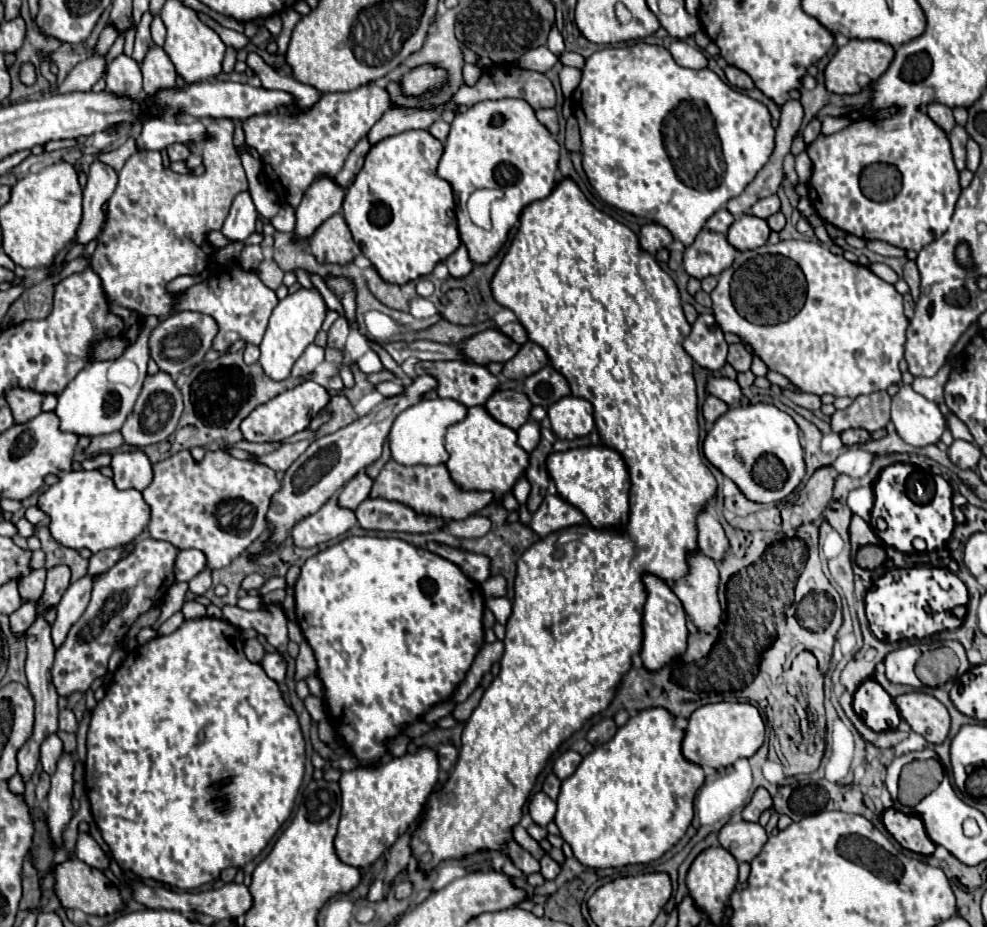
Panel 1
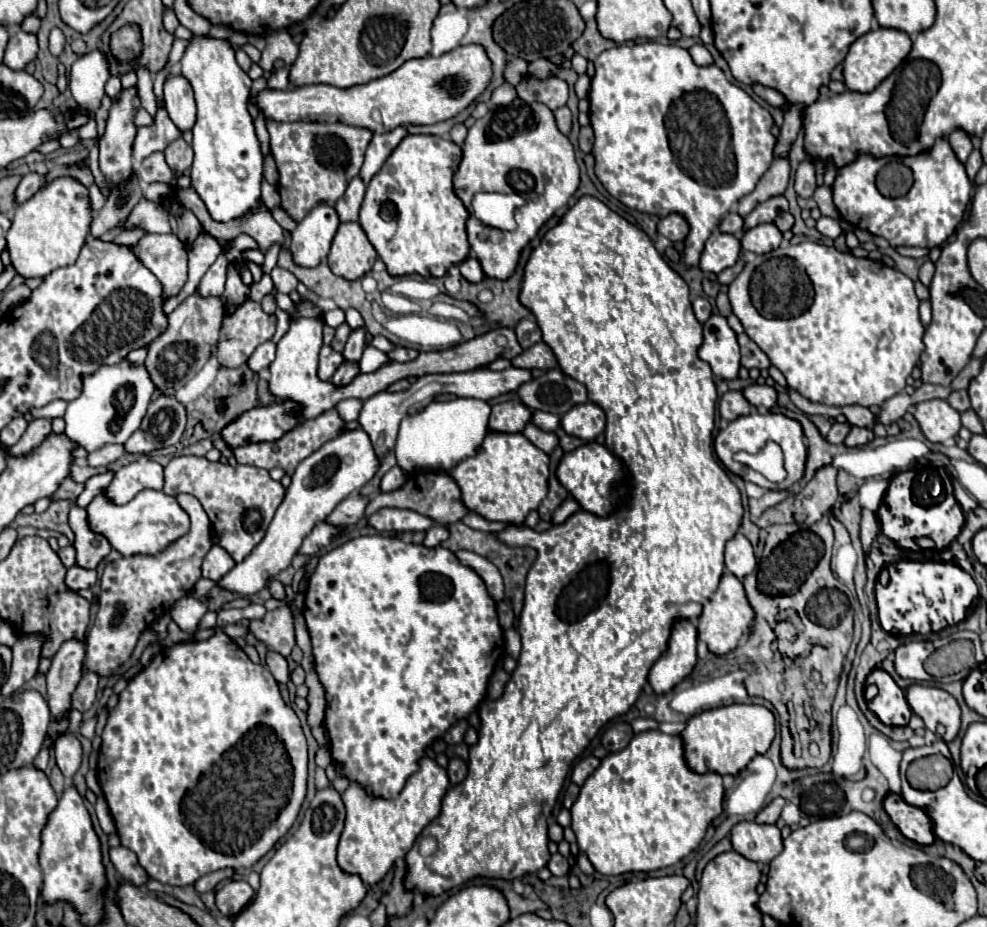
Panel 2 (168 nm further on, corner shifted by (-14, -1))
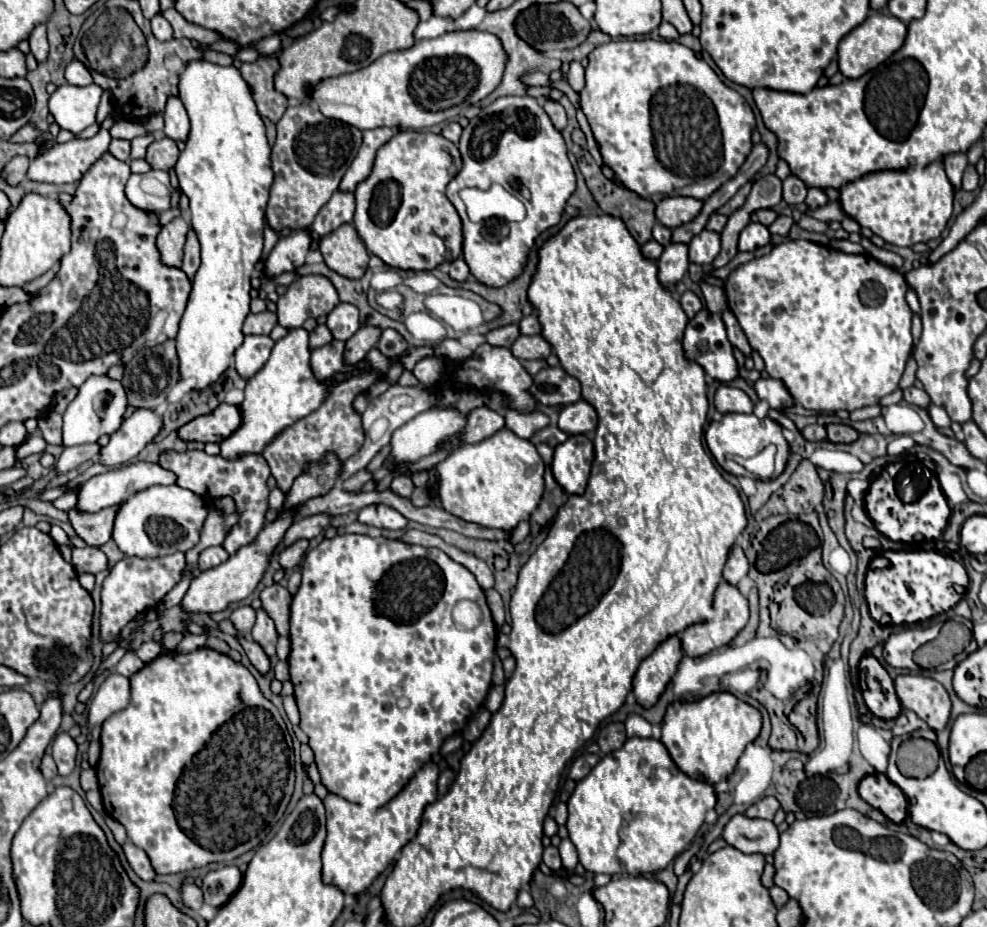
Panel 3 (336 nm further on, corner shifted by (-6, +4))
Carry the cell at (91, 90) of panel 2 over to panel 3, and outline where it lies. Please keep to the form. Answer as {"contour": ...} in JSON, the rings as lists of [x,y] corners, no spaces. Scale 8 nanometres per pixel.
{"contour":[[[77,58],[65,68],[65,80],[71,86],[89,86],[93,82],[91,72],[87,70],[87,66]]]}

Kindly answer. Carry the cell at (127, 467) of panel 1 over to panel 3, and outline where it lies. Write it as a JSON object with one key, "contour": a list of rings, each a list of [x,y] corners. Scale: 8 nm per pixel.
{"contour":[[[131,462],[131,464],[125,464],[125,466],[111,468],[111,470],[103,472],[103,474],[93,476],[91,480],[87,480],[81,486],[81,490],[79,490],[77,508],[83,510],[83,512],[99,512],[103,508],[121,504],[123,500],[131,498],[135,492],[139,492],[143,488],[149,488],[149,486],[155,486],[155,484],[173,484],[173,482],[175,482],[175,474],[173,472],[167,472],[159,464],[151,464],[151,462]]]}

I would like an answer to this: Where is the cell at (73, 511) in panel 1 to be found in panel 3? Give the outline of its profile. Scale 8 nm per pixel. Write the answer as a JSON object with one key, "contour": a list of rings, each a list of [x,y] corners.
{"contour":[[[149,486],[129,500],[125,500],[113,524],[113,540],[117,542],[119,550],[127,556],[139,558],[155,558],[167,556],[171,552],[187,552],[199,542],[199,530],[207,516],[209,508],[195,496],[179,486]]]}

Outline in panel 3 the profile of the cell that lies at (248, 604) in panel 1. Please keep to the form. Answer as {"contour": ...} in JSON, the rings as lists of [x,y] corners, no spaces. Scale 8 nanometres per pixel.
{"contour":[[[239,606],[231,612],[231,622],[235,624],[240,635],[246,636],[255,624],[255,610],[251,606]]]}

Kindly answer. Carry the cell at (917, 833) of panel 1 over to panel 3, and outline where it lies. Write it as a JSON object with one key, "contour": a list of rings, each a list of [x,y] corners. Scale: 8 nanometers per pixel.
{"contour":[[[869,774],[859,784],[859,794],[873,808],[881,810],[891,822],[903,824],[907,818],[907,798],[901,788],[891,784],[883,774]]]}

